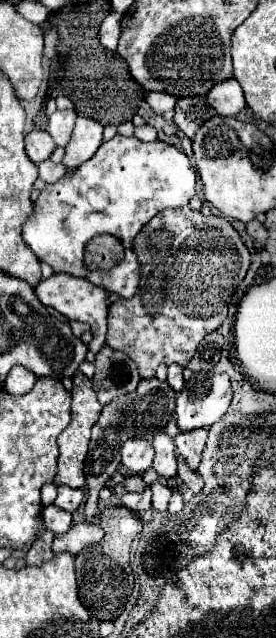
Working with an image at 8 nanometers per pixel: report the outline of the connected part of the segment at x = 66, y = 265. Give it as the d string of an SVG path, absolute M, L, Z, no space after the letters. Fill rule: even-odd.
M112 137L102 143L96 155L80 165L74 175L46 185L34 203L34 215L26 221L22 239L32 253L48 263L56 273L84 277L92 285L130 299L140 283L138 259L132 241L156 213L188 205L196 193L196 171L186 153L166 141L144 143L136 137ZM100 233L118 237L126 249L124 261L110 271L88 271L84 265L86 243Z

